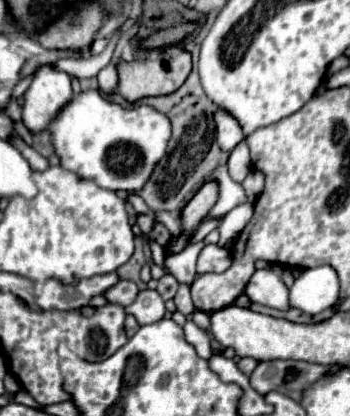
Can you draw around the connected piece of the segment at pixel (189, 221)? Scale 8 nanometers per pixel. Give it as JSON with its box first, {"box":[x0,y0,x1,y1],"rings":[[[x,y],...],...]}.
{"box":[164,179,218,255],"rings":[[[208,179],[202,183],[202,187],[194,193],[194,197],[182,207],[180,211],[180,225],[182,233],[178,237],[170,237],[170,243],[164,247],[164,255],[180,253],[200,227],[200,223],[206,219],[210,209],[216,205],[218,199],[218,183],[214,179]]]}

